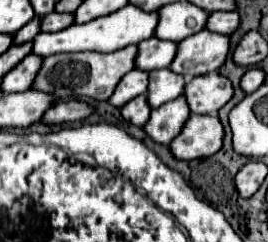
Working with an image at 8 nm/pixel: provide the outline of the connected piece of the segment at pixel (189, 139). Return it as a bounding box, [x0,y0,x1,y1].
[169,115,223,161]

